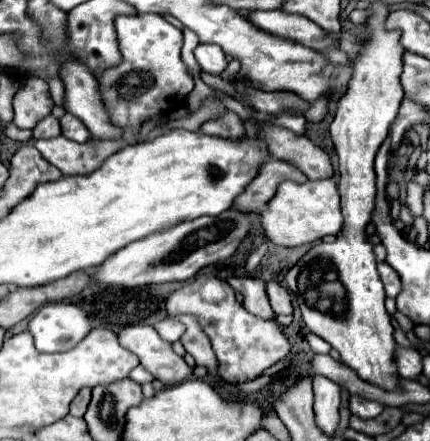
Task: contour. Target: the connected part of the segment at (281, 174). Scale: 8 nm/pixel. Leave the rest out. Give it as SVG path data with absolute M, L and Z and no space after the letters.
M269 160L261 166L257 178L245 188L245 192L235 200L235 206L243 212L261 212L265 204L275 196L277 186L283 180L293 180L303 184L307 176L285 160Z

